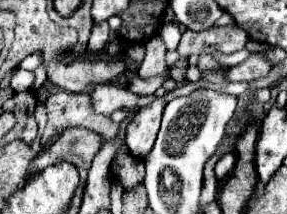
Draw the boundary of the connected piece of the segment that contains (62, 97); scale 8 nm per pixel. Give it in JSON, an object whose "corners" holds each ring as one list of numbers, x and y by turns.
{"corners":[[59,91,51,97,47,97,45,105,47,105,49,121,45,127,45,137,41,137,41,143,47,143,47,139,57,129,67,129,67,127,75,127,75,125,99,131,105,141,109,141,117,135,117,123,113,123,105,115,95,113,91,107,89,95]]}

